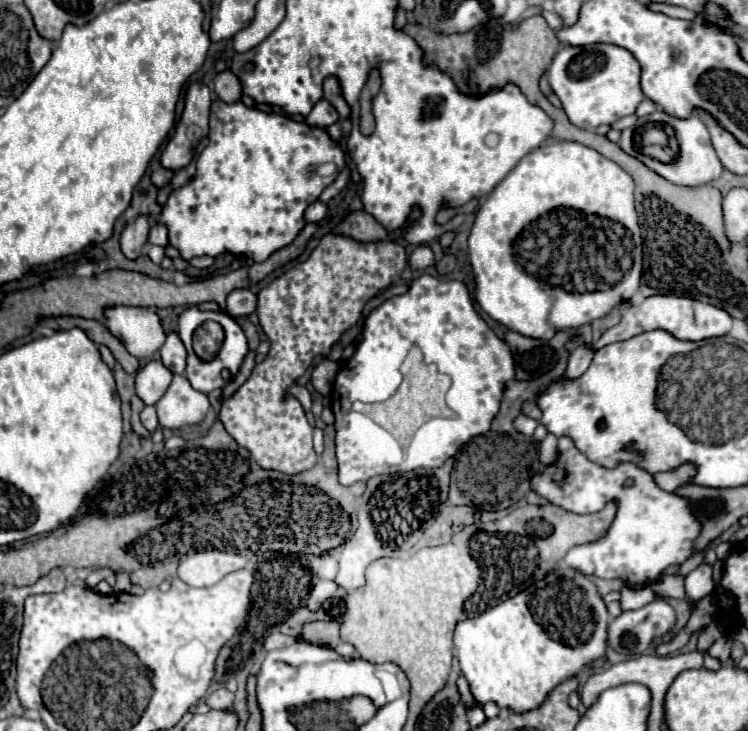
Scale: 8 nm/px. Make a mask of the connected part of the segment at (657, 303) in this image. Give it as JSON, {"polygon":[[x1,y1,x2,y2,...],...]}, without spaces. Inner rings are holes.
{"polygon":[[652,295,646,297,642,301,632,303,624,313,622,319,616,327,608,329,594,345,592,351,598,351,610,343,618,343,618,341,626,341,634,335,646,333,646,331,654,331,654,329,662,329,670,335,674,335,680,341,702,341,702,339,710,339,710,337,722,337,728,335,732,327,732,317,718,307,712,307,708,303,696,301,696,299,688,299,688,297,676,297,676,295]]}

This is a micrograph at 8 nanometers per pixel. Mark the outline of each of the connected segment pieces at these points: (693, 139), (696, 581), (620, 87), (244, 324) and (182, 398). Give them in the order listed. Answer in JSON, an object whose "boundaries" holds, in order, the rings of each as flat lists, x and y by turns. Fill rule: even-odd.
{"boundaries":[[[654,111,652,115,648,115,648,117,644,117,644,119,638,121,638,125,646,125,646,123,670,125,670,127,674,129,676,139,678,139,678,145,680,145,680,157,678,157,674,163,670,163,670,165,664,165,664,163,660,163,660,161,656,161,656,159,652,159,652,157,644,157,644,153,640,153,638,147,636,147,636,143,634,143,634,137,632,137,634,129,624,129,624,131,622,131,622,137,620,137,618,145,620,145,620,149,622,149,624,153,628,153,628,155,636,157,638,161,642,161,648,169,652,169,654,173,658,173,658,175,664,177,666,181,670,181,670,183,674,183,674,185,682,185,682,187,708,185,708,183,716,181,716,179,722,175,724,167,722,167,720,159,716,157,716,151,714,151,712,141,710,141,708,127,704,125,704,121,702,121,698,115,692,115,692,117,688,117,688,119,676,119,676,117,666,115,664,111]],[[702,563,698,569,684,577,684,591,686,591,684,599,688,601,688,605,694,605,706,595,716,593,716,583,712,581,712,571,708,563]],[[612,43,562,47,556,53,546,77,552,91,562,101,568,119,586,131,594,131,598,125,610,125,620,117,632,115,644,99,640,89,640,65,628,49]],[[247,318,237,320,238,324,242,327,247,339,250,349,256,349,260,345,260,337,256,326]],[[176,375,164,397,156,403,156,409,162,427,180,429,200,425,206,419,210,401,206,393,192,389,184,375]]]}

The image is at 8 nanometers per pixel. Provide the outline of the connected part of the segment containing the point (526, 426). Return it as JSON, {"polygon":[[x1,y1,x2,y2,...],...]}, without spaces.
{"polygon":[[518,415,518,417,514,419,514,427,516,427,516,431,520,431,520,433,534,433,536,425,538,425,538,421,534,421,534,419,526,417,526,415]]}

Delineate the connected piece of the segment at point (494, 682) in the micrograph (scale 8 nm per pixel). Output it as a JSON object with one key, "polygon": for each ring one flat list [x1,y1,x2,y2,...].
{"polygon":[[560,565,556,571,558,573,554,577,542,579,536,583,536,587,528,587,528,591,522,591,520,595,484,611,482,615,460,621,456,625,456,657,480,705,492,701,500,709,510,709,514,713,528,713,538,709,562,681,578,677,590,663,606,653,608,611,596,591,596,585,592,585,588,577,566,569,564,565]]}

